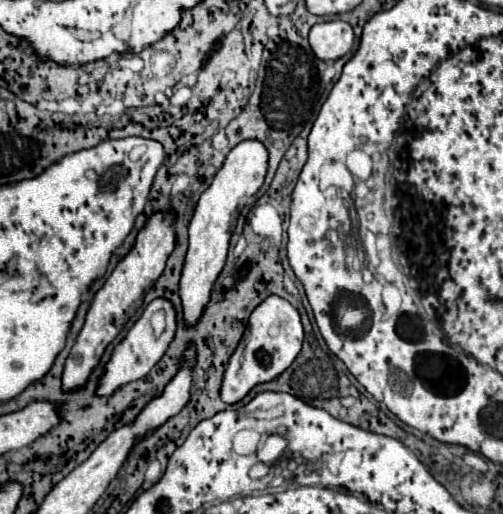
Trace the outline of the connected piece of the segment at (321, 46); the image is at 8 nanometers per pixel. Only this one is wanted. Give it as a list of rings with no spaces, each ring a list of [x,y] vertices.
[[[343,20],[333,22],[321,22],[315,24],[309,32],[309,44],[317,58],[321,60],[339,60],[345,56],[355,42],[355,34],[351,24]]]

